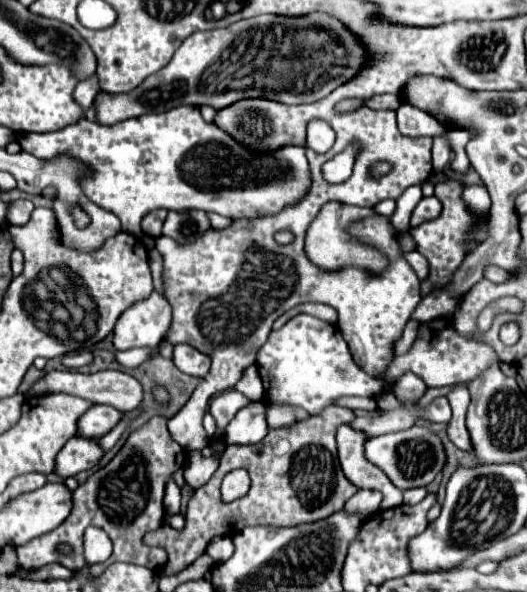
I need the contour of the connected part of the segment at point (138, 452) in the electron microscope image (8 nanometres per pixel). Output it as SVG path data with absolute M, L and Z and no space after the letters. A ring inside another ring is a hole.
M161 415L151 417L145 425L131 431L125 445L119 449L119 453L97 473L93 473L83 485L79 485L73 491L73 509L71 515L53 531L29 541L27 545L21 545L17 549L17 561L23 569L37 569L47 563L59 563L71 571L87 567L87 561L83 557L83 531L87 525L95 525L105 529L113 541L113 555L103 561L89 565L93 575L99 575L103 569L107 569L115 561L123 563L135 563L149 567L153 571L159 569L159 565L165 565L167 553L161 547L149 547L143 543L143 535L151 529L159 529L165 519L165 507L163 507L163 495L165 485L171 479L171 475L184 467L186 457L184 449L171 439L171 433L167 431L167 419ZM69 543L73 547L71 555L59 555L57 545Z

